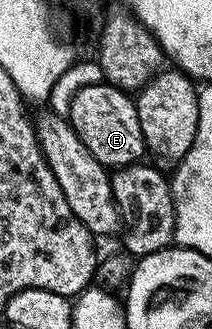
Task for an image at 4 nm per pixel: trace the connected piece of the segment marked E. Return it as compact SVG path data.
M98 83L83 85L71 97L69 120L75 134L89 147L93 159L105 167L133 165L139 156L147 153L147 144L141 135L141 119L137 115L135 97L130 92L118 89L116 85Z

